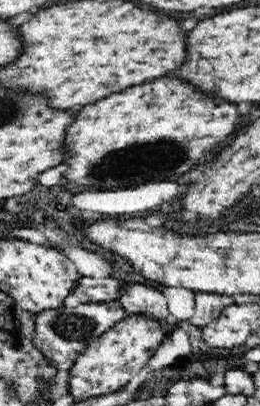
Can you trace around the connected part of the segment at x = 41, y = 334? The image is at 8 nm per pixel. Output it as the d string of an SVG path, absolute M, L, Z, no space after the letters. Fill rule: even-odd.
M118 300L79 304L76 307L65 307L57 309L57 311L42 312L36 317L37 345L40 345L40 348L49 354L49 357L53 357L57 368L65 376L66 372L74 365L76 358L97 337L105 334L127 317L128 313L125 306Z

